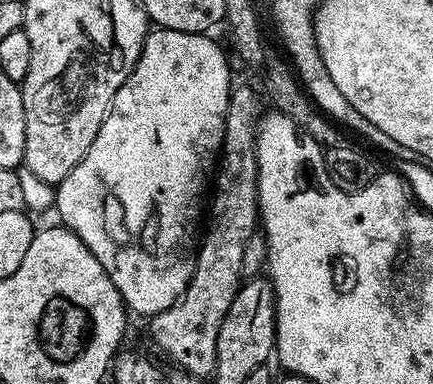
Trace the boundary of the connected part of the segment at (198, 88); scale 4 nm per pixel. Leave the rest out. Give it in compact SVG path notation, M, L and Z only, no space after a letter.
M149 30L148 36L144 38L142 53L130 77L124 82L122 89L118 89L102 129L98 129L98 137L94 137L94 145L86 149L86 157L82 157L82 161L78 161L78 165L74 165L72 172L56 187L54 211L55 214L60 214L59 222L74 232L88 246L90 253L94 253L94 257L98 257L102 269L106 269L106 273L114 281L125 304L145 317L170 309L170 305L178 301L178 297L184 292L194 273L198 250L198 228L201 226L202 212L206 207L206 192L209 190L210 180L213 178L214 168L217 166L218 156L224 145L224 118L228 108L228 94L232 92L234 86L234 76L228 70L229 56L214 40L208 38L212 37L194 31Z

